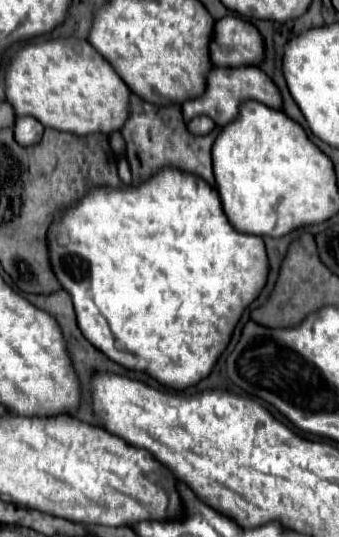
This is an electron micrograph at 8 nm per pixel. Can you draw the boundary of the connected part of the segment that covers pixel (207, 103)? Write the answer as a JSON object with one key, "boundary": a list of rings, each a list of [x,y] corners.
{"boundary":[[[213,66],[207,72],[207,88],[205,88],[205,92],[201,96],[197,96],[197,98],[189,98],[183,104],[185,123],[187,124],[196,116],[206,115],[216,122],[218,127],[223,127],[237,116],[239,104],[243,100],[257,100],[257,102],[263,102],[269,108],[281,110],[281,96],[279,96],[277,86],[257,66],[237,66],[237,68],[219,68],[219,66]]]}

